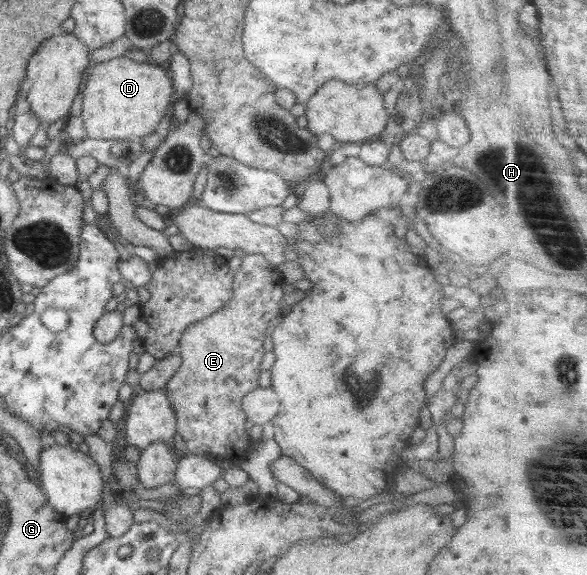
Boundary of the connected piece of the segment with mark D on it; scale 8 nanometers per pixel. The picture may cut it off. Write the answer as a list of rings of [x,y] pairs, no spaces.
[[[125,56],[95,64],[82,92],[82,114],[87,136],[102,140],[130,140],[149,135],[166,116],[176,99],[173,82],[165,70]]]

